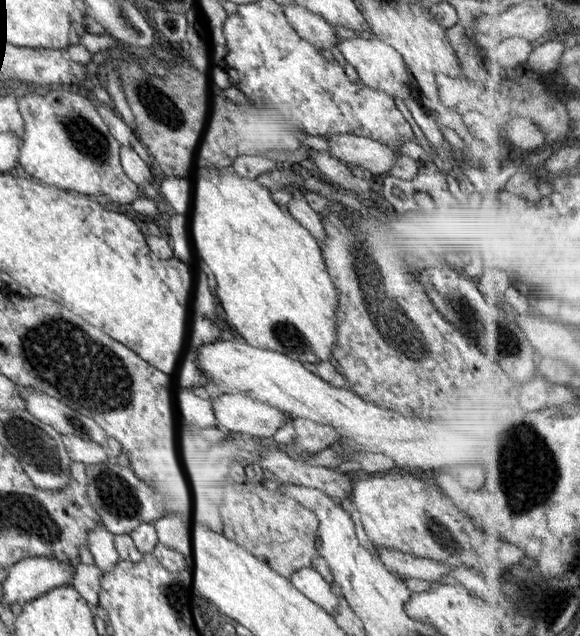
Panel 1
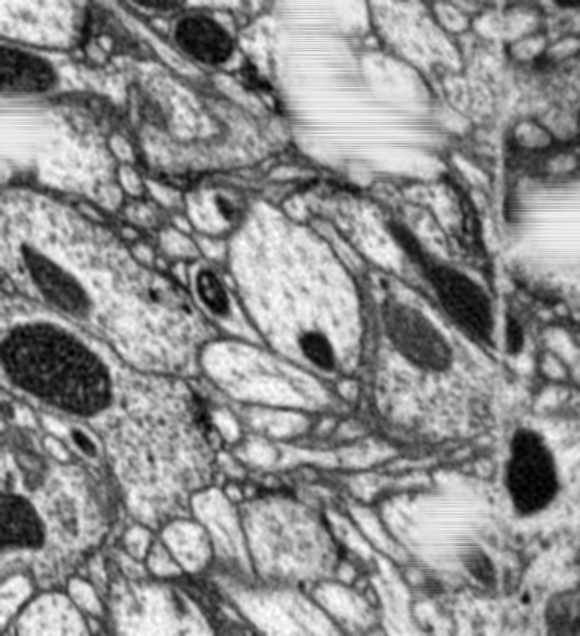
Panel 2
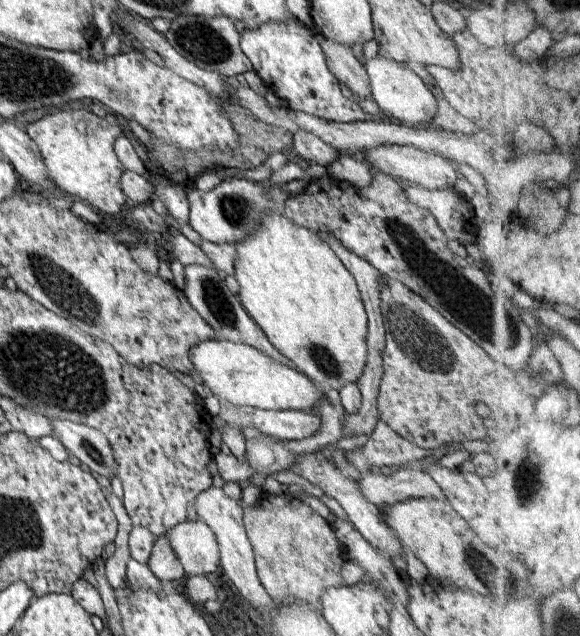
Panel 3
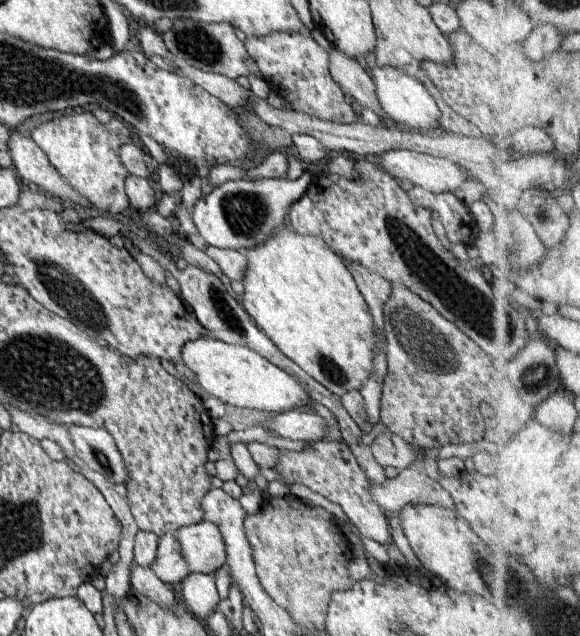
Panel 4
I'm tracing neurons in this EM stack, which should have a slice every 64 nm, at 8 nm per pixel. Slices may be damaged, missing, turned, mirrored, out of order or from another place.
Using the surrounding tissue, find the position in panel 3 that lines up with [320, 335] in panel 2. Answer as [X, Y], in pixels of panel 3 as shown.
[320, 335]

